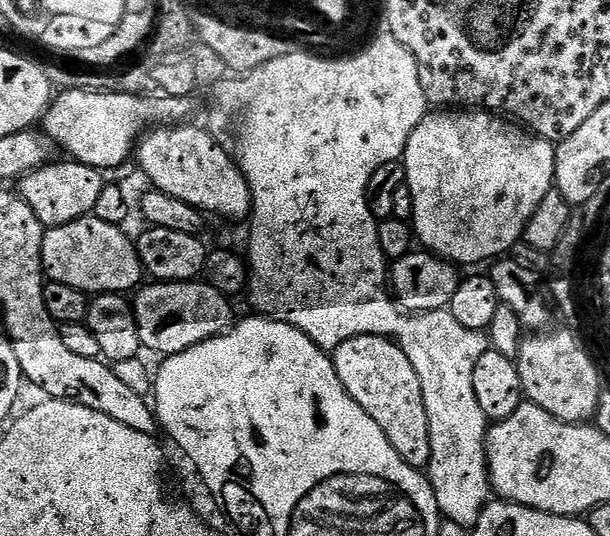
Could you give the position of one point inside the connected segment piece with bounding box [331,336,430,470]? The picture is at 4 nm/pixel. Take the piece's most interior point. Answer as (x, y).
(374, 370)

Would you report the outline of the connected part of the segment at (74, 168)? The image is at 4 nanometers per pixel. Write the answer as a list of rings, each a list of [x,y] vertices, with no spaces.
[[[71,158],[65,161],[65,164],[49,162],[29,176],[20,177],[18,181],[19,196],[30,206],[30,210],[34,210],[45,229],[60,227],[89,215],[106,183],[105,173],[101,169],[77,164]]]

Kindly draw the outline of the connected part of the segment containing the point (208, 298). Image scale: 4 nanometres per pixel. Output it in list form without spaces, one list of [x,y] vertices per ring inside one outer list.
[[[152,282],[141,287],[134,296],[134,315],[140,343],[145,349],[163,358],[182,354],[190,346],[206,342],[211,336],[221,336],[234,323],[229,297],[207,282],[170,284]]]

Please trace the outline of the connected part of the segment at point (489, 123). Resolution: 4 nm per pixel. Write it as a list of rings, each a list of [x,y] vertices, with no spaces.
[[[432,110],[424,115],[422,122],[414,126],[414,134],[410,134],[408,145],[402,157],[404,165],[404,178],[414,198],[414,210],[411,223],[414,225],[415,235],[420,235],[420,240],[427,251],[457,265],[480,264],[483,260],[495,261],[505,254],[511,253],[515,244],[521,243],[524,228],[530,222],[533,214],[540,209],[542,198],[553,191],[556,179],[556,150],[553,141],[544,140],[542,137],[525,130],[519,123],[493,114],[487,110]]]

